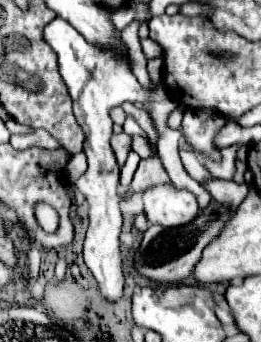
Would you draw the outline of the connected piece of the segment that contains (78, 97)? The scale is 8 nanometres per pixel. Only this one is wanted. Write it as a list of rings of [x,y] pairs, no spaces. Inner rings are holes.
[[[56,16],[50,24],[46,24],[44,40],[58,54],[60,74],[62,74],[62,78],[68,86],[68,92],[74,100],[74,116],[86,134],[84,152],[88,156],[88,170],[76,182],[76,188],[84,194],[84,198],[90,206],[90,226],[88,226],[86,240],[84,240],[84,262],[90,268],[90,272],[94,274],[94,278],[98,280],[102,294],[108,300],[116,302],[122,296],[124,272],[122,272],[120,238],[118,238],[120,228],[122,228],[120,196],[118,196],[118,172],[120,170],[118,170],[118,164],[116,164],[116,158],[114,158],[114,152],[110,146],[110,136],[112,136],[112,120],[108,116],[110,108],[120,106],[122,102],[144,104],[144,108],[148,110],[148,114],[154,122],[154,128],[158,132],[158,142],[160,144],[164,142],[164,146],[158,146],[158,156],[160,156],[172,184],[176,188],[190,190],[196,196],[200,210],[204,210],[208,204],[212,204],[212,196],[196,180],[192,180],[188,176],[188,172],[184,170],[184,166],[180,162],[178,142],[180,142],[182,132],[172,130],[166,124],[168,114],[178,106],[178,102],[172,100],[172,96],[168,94],[168,90],[162,84],[152,90],[144,90],[144,86],[140,86],[140,82],[136,80],[136,76],[132,74],[132,70],[126,62],[116,60],[112,52],[106,52],[106,50],[86,42],[84,36],[72,24],[64,22],[60,16]]]

